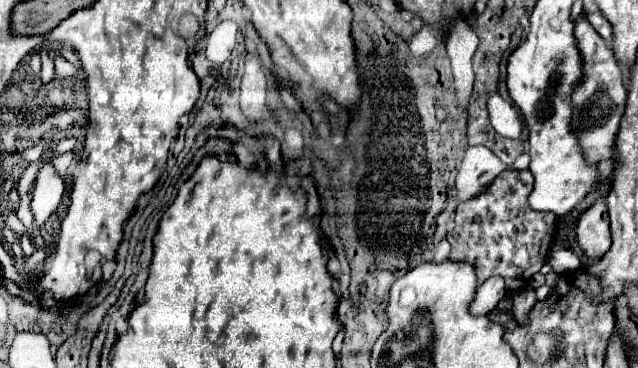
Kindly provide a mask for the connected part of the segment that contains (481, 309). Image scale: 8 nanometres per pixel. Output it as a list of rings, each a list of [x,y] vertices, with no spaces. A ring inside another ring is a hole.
[[[490,277],[482,285],[478,285],[474,301],[470,305],[472,315],[488,315],[496,309],[498,301],[506,295],[504,291],[504,279],[502,277]]]

